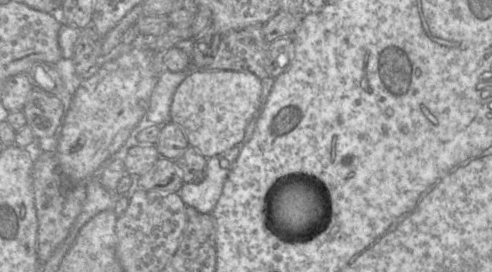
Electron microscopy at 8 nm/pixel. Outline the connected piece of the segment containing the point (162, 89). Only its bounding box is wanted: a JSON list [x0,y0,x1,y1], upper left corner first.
[145,67,190,127]

